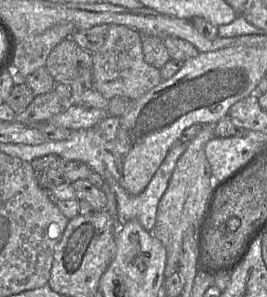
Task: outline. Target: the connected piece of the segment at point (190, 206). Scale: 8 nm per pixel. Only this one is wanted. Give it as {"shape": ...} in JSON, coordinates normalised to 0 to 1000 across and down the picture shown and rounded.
{"shape":[[[768,424],[700,485],[700,498],[663,542],[629,630],[592,687],[584,754],[569,788],[614,825],[625,848],[618,936],[670,912],[689,795],[708,768],[738,768],[760,727],[790,630],[805,613],[768,519],[768,488],[801,458],[798,431]]]}

